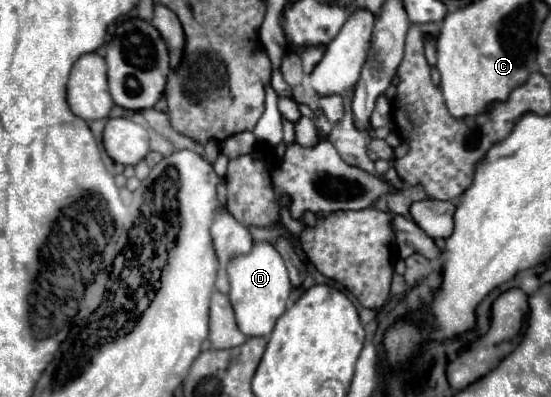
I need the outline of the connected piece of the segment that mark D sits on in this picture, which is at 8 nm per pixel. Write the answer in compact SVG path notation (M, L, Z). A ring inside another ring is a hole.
M255 242L249 254L237 256L233 258L233 262L229 262L227 276L231 282L229 300L235 310L239 330L245 336L269 336L273 332L277 318L285 312L291 292L287 268L279 252L267 242Z

